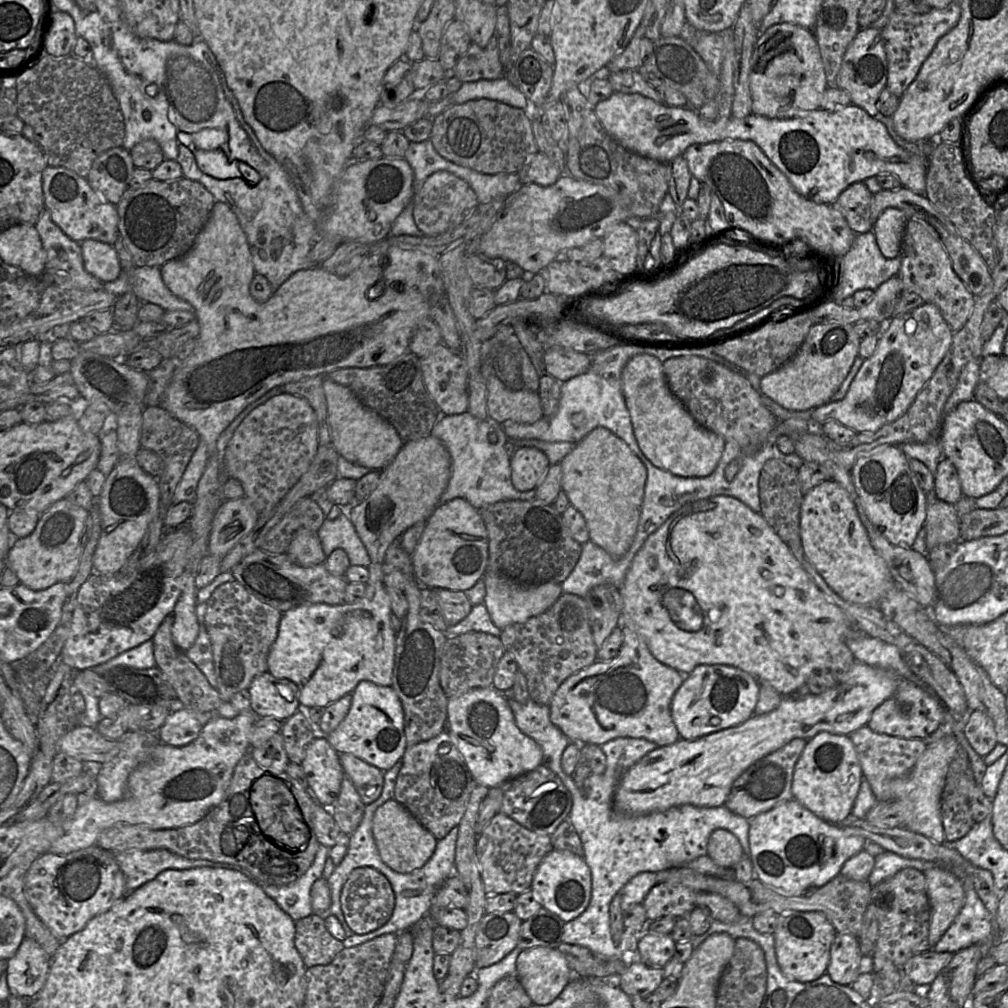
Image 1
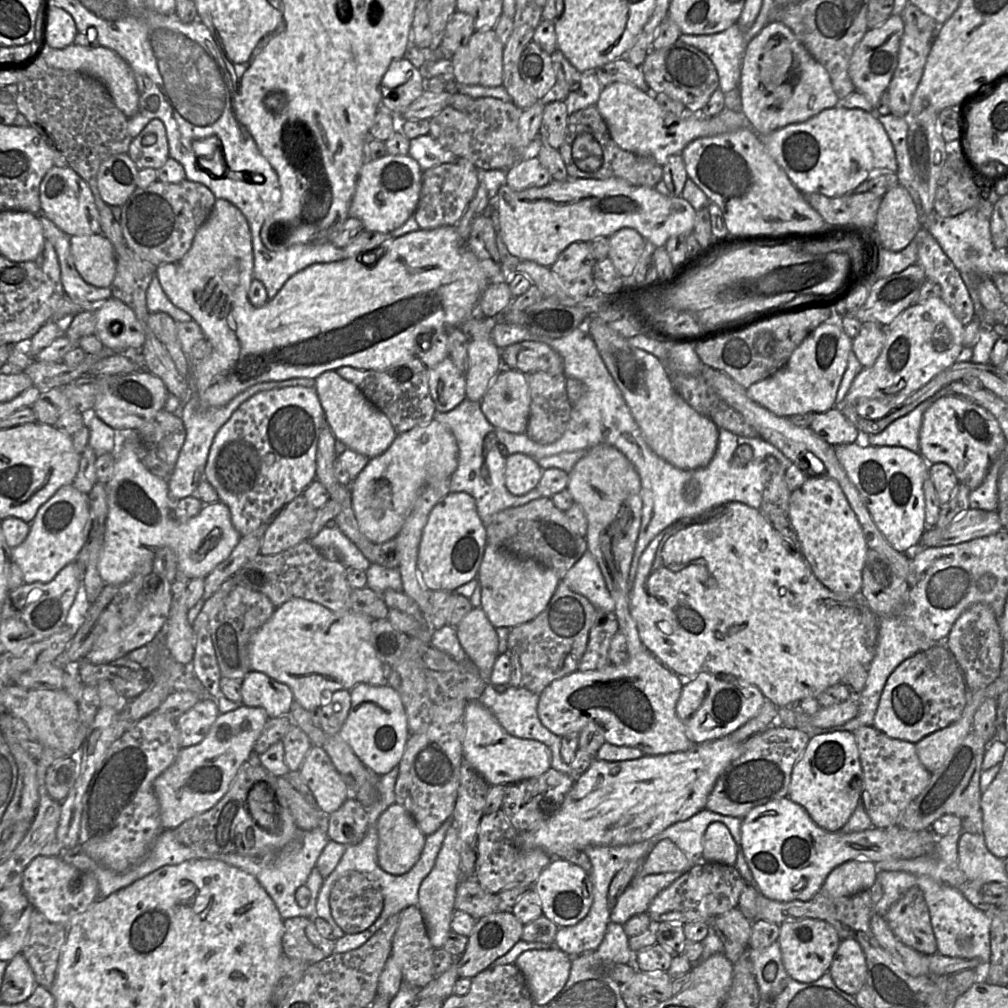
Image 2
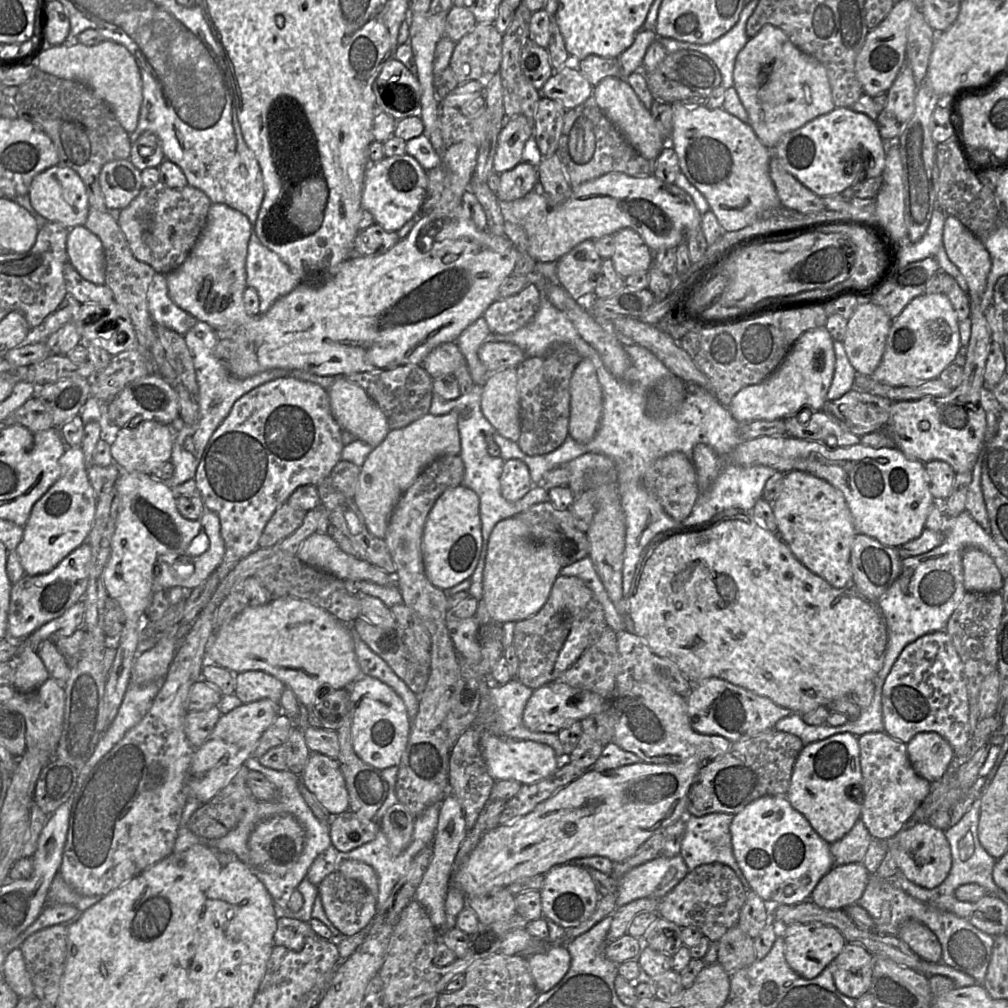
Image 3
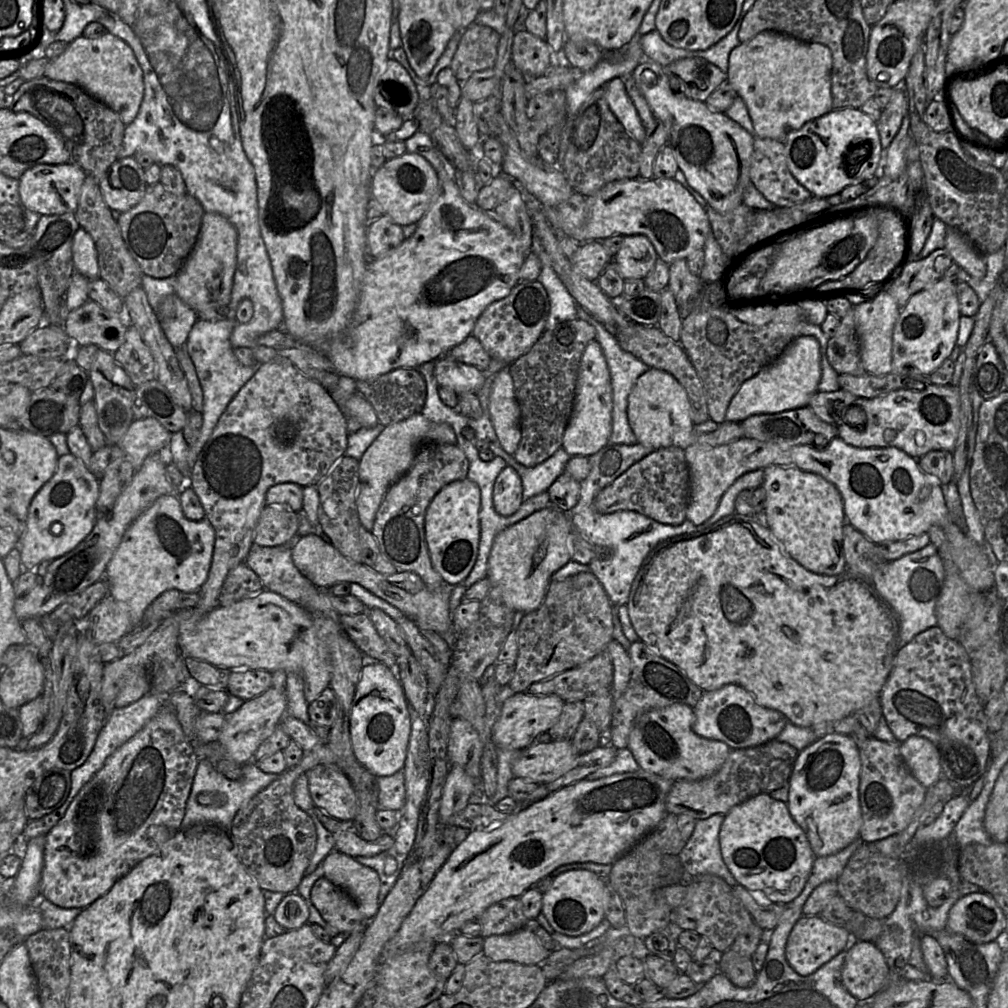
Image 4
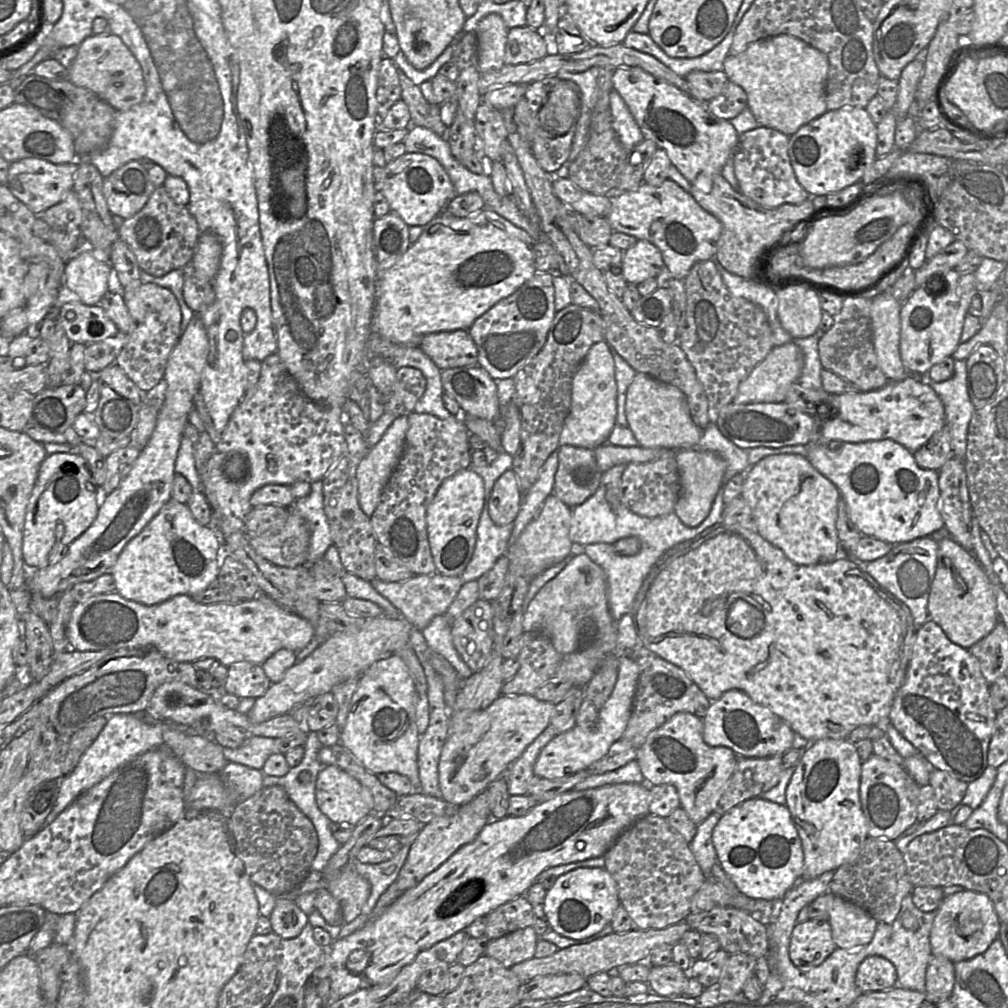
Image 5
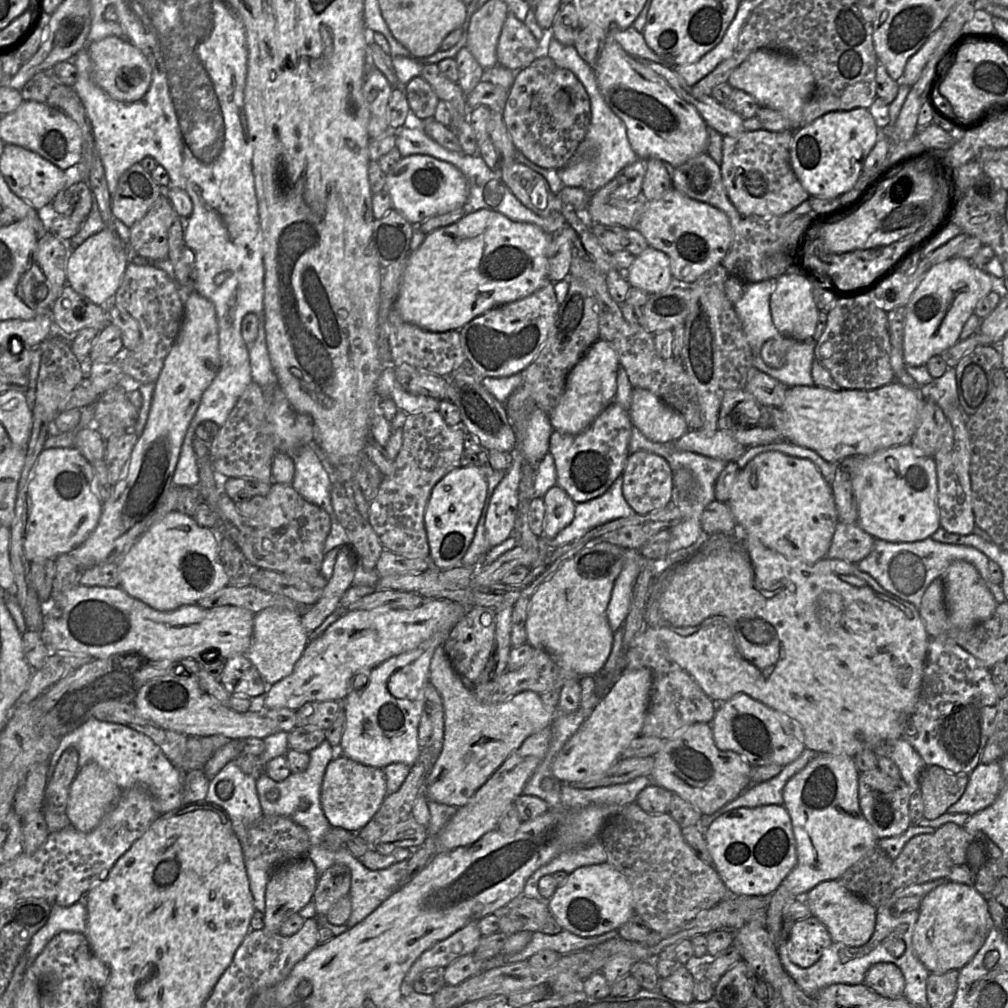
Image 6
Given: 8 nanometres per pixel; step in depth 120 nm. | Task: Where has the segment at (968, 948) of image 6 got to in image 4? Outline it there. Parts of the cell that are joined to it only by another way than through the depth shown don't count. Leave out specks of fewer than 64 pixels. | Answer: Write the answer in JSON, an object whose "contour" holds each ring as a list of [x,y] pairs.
{"contour":[[[977,892],[958,899],[951,907],[946,929],[973,943],[1003,940],[1005,916],[995,899]]]}

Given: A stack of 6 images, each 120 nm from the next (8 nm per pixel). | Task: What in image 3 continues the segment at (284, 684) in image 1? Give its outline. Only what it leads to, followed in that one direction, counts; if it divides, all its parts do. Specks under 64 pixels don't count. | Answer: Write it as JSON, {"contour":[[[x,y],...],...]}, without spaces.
{"contour":[[[260,670],[243,671],[235,674],[235,691],[242,703],[270,699],[279,703],[286,686],[274,676]]]}

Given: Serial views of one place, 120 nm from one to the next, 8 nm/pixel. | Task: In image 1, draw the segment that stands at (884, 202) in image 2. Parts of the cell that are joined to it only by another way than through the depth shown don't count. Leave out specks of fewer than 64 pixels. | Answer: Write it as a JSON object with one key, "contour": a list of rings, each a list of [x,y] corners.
{"contour":[[[887,208],[874,223],[872,232],[882,255],[886,259],[893,259],[900,255],[907,221],[908,218],[903,211]]]}

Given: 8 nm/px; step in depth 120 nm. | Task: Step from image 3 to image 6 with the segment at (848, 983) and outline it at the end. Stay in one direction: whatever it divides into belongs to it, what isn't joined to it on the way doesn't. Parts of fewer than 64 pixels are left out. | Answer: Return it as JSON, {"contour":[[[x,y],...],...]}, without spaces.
{"contour":[[[877,963],[867,971],[864,984],[877,994],[898,999],[904,997],[905,981],[901,970],[892,963]]]}

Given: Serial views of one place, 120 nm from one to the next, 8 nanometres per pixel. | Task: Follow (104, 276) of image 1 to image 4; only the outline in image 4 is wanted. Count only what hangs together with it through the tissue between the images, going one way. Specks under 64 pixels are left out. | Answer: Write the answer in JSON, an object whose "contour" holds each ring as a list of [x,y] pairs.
{"contour":[[[79,227],[73,236],[72,260],[75,272],[89,280],[99,278],[97,250],[91,235]]]}

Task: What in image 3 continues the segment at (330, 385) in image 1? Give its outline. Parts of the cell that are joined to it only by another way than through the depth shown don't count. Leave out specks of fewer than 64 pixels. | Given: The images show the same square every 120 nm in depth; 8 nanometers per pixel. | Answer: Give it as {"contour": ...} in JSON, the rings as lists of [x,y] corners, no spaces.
{"contour":[[[336,377],[327,392],[331,412],[342,430],[350,432],[355,439],[359,439],[373,448],[382,443],[390,431],[387,419],[379,406],[360,386],[349,382],[346,377]]]}

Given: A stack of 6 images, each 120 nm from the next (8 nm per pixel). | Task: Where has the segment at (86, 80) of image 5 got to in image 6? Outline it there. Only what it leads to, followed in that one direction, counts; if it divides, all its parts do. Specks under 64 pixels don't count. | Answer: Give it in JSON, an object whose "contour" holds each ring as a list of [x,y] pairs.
{"contour":[[[107,36],[87,44],[92,61],[92,78],[111,98],[132,103],[140,100],[148,91],[152,79],[152,70],[146,57],[128,40],[116,36]]]}

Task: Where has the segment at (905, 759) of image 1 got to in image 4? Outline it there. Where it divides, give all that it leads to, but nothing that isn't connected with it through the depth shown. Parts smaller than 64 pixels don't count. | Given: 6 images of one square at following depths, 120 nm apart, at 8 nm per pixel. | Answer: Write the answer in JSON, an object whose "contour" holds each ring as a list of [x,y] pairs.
{"contour":[[[869,736],[859,748],[859,754],[861,762],[859,802],[863,821],[860,837],[865,843],[872,843],[903,831],[922,804],[927,789],[906,767],[899,744]]]}

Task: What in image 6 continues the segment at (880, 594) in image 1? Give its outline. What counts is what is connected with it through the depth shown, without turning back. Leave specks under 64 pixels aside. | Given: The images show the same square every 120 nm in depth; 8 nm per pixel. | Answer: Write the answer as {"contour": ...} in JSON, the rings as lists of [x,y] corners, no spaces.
{"contour":[[[781,451],[758,454],[738,472],[730,491],[728,505],[740,531],[754,535],[765,547],[787,559],[812,564],[827,557],[838,523],[838,514],[832,486],[809,459]]]}

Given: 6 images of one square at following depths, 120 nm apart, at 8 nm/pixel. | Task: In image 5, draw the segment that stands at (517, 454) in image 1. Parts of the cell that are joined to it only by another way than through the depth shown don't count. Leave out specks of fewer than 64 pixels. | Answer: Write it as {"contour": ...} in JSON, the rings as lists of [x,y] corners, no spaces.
{"contour":[[[512,468],[496,480],[490,495],[488,509],[492,521],[499,526],[514,523],[521,507],[518,478]]]}

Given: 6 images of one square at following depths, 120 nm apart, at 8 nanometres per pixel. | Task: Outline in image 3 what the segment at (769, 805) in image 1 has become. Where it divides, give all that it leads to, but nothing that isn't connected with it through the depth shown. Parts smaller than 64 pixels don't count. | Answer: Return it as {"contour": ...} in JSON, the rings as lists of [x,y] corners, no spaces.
{"contour":[[[775,729],[732,743],[723,755],[702,763],[688,792],[686,815],[735,815],[760,797],[786,796],[794,764],[803,747],[804,743],[799,737]]]}

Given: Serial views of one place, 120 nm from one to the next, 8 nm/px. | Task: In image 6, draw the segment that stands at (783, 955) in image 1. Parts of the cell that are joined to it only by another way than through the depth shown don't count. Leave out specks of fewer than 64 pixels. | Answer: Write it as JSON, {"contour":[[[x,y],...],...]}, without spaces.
{"contour":[[[814,916],[795,921],[786,940],[789,959],[802,968],[815,964],[833,943],[828,929]]]}

